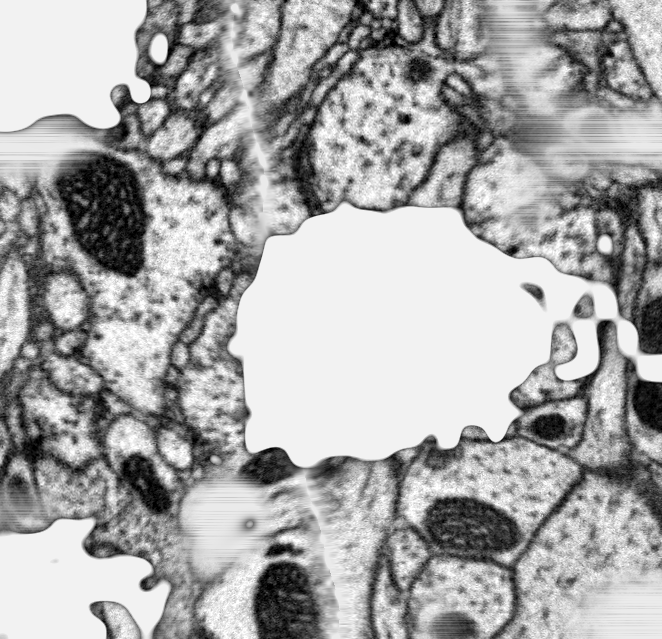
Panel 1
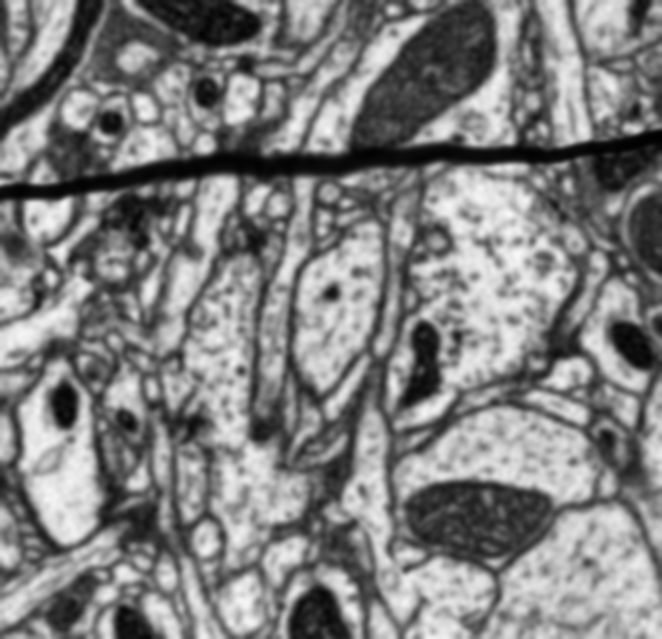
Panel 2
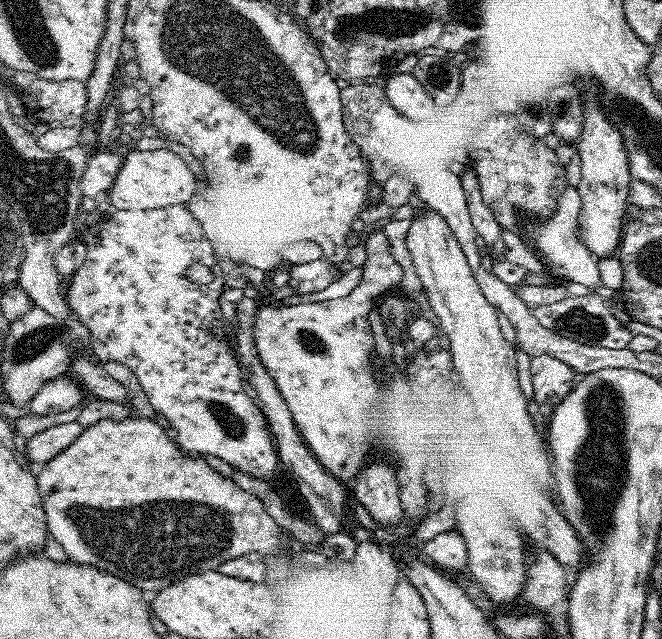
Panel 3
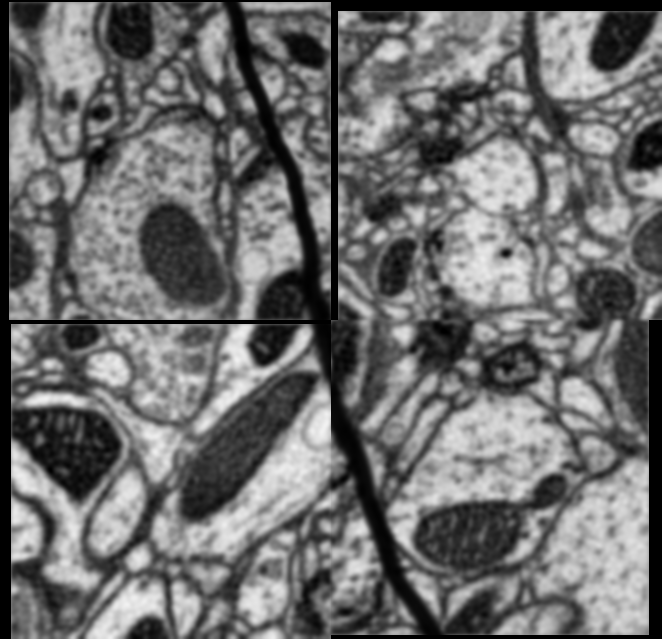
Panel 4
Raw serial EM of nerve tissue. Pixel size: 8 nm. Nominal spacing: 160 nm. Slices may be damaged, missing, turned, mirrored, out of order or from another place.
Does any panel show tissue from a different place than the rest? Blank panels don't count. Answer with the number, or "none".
none

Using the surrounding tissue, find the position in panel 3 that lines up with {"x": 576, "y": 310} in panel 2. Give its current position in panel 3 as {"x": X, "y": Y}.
{"x": 59, "y": 334}

